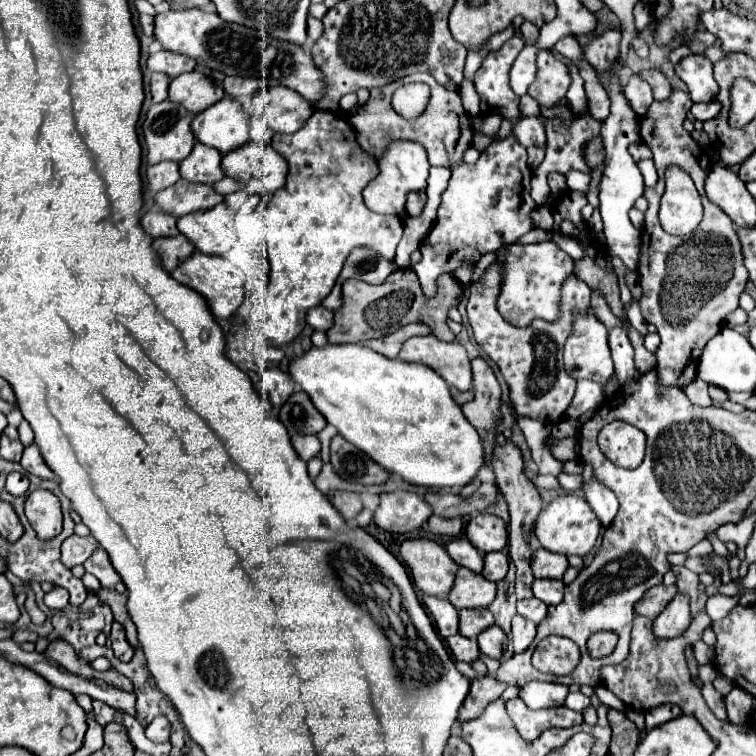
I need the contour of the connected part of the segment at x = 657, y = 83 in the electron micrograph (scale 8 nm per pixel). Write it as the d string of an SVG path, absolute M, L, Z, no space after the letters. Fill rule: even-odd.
M642 70L638 76L644 78L650 84L656 100L664 100L666 96L670 96L672 86L670 86L670 82L666 80L666 76L660 70Z

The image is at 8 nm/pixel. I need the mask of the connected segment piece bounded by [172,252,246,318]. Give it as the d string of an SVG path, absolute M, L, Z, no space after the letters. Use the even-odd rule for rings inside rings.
M194 252L194 256L190 256L190 260L182 262L182 266L172 272L172 276L176 280L180 280L182 284L198 290L210 304L210 310L216 318L230 318L244 302L246 290L246 276L242 274L242 270L238 270L234 264L230 264L228 260L220 258L220 256L210 256L210 254L202 254L202 252Z

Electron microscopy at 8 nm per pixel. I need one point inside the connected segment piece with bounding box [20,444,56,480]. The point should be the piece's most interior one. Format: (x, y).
(32, 462)

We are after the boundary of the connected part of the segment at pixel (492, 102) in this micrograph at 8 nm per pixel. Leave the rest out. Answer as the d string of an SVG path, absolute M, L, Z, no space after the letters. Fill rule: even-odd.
M512 36L504 46L496 52L490 52L482 66L476 72L474 86L482 102L486 102L492 110L498 110L498 114L504 120L510 120L516 124L520 114L520 96L516 96L508 84L508 72L518 56L518 52L524 48L524 40L520 36Z

